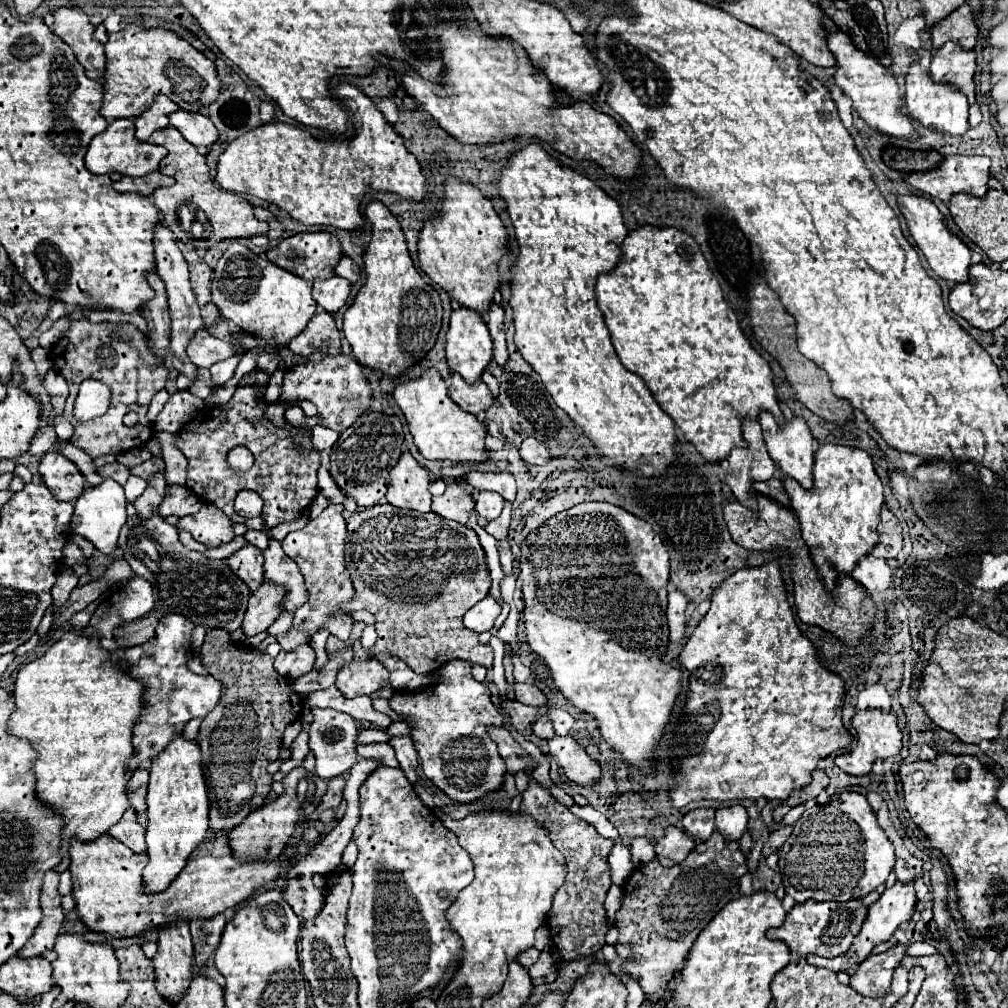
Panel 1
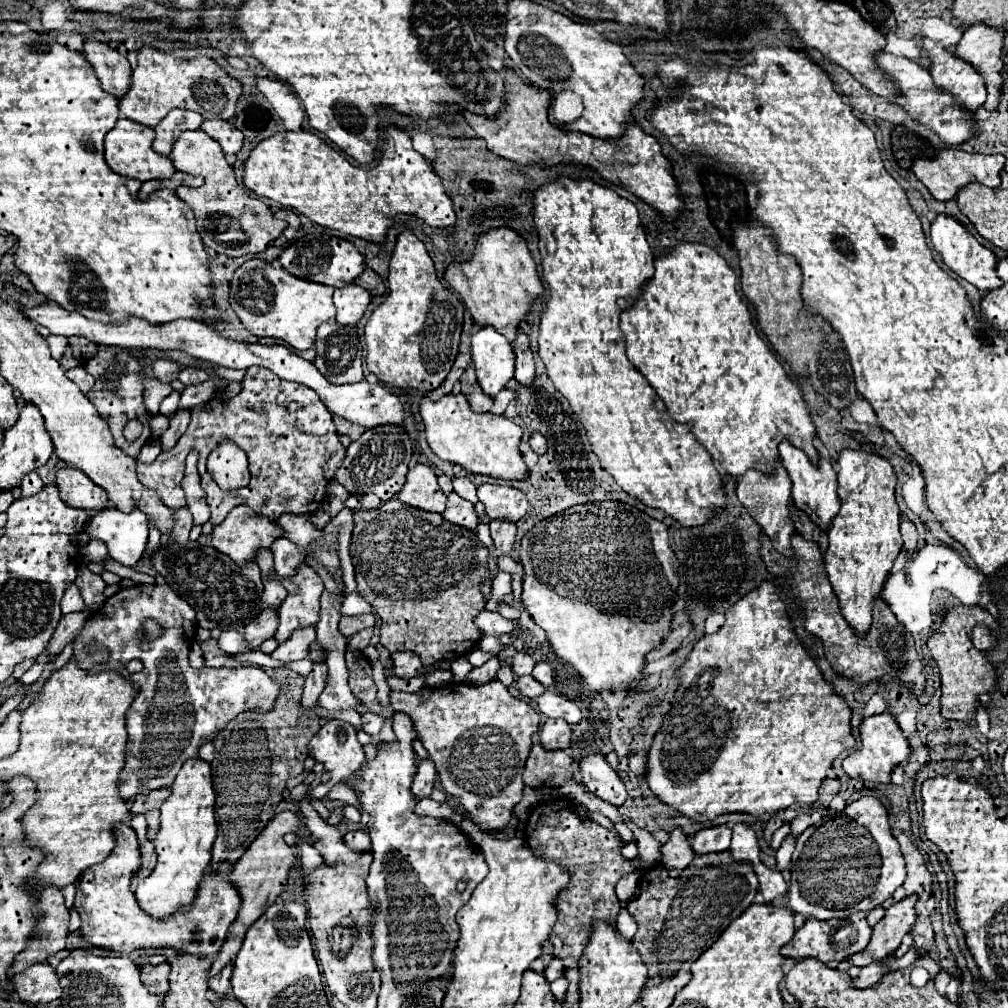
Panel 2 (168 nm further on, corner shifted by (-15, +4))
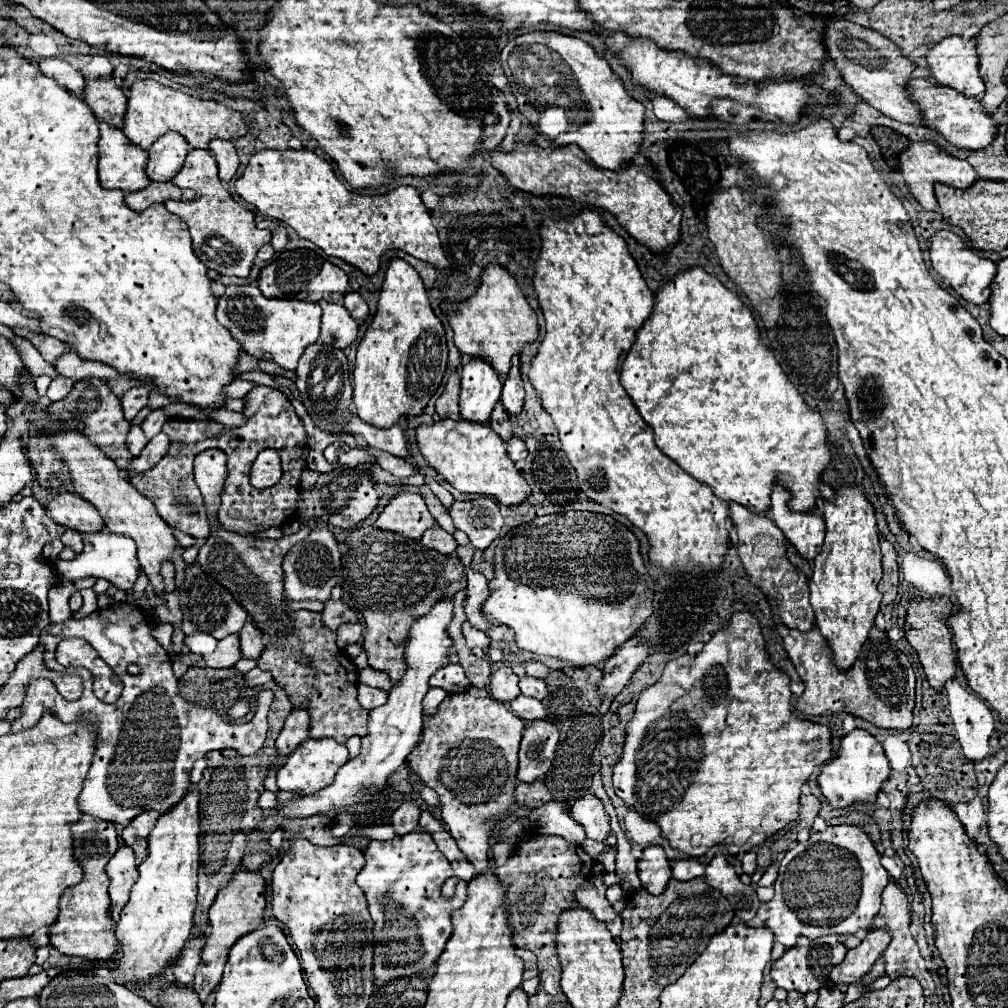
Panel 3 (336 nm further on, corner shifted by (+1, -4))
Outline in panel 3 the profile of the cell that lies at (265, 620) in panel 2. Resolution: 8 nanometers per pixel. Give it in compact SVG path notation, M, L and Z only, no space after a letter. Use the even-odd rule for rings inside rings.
M236 634L222 638L212 654L204 656L204 668L232 668L240 660L240 650L236 646Z

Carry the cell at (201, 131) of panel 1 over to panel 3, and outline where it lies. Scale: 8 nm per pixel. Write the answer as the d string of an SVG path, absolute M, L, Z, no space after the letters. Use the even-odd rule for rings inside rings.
M216 138L216 142L212 142L212 146L210 146L210 152L214 154L214 158L218 162L220 180L230 182L232 176L236 174L236 170L240 168L240 160L238 160L238 154L236 154L234 144L230 140Z

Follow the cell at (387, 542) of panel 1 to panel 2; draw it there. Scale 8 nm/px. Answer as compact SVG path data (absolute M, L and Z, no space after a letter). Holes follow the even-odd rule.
M392 498L388 502L384 502L380 508L376 510L356 510L354 512L354 532L352 532L352 542L350 542L350 556L352 556L352 562L354 562L354 568L356 568L356 582L358 582L358 594L376 608L380 620L382 620L382 626L380 626L380 644L388 650L388 652L396 652L396 650L410 650L414 654L420 656L420 660L430 666L430 664L436 664L440 660L456 660L460 656L466 656L468 652L474 650L474 646L478 646L480 638L482 638L482 632L474 626L474 618L476 614L480 614L486 606L486 600L484 600L484 594L482 594L482 582L484 578L488 578L488 554L490 554L490 548L484 546L480 540L476 540L476 532L468 530L468 528L462 528L458 524L452 524L452 522L446 522L442 514L438 512L426 512L426 510L418 510L418 508L412 508L412 506L404 506L400 500Z

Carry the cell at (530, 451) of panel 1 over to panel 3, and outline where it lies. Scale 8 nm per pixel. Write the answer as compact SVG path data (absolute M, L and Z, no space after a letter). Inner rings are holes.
M512 436L512 438L506 442L506 450L508 450L508 456L510 456L510 460L512 460L512 462L524 460L524 458L528 456L526 444L524 444L520 438L516 438L516 436Z

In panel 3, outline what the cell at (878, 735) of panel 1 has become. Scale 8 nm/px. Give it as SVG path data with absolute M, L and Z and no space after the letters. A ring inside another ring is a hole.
M852 730L848 736L842 738L840 748L830 762L818 774L818 786L822 796L830 802L832 808L846 808L856 802L876 802L882 782L890 774L890 764L878 740L870 736L866 730Z

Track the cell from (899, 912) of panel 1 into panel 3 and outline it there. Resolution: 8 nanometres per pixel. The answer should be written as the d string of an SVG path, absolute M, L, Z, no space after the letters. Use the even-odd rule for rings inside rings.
M870 930L866 938L862 940L862 944L856 946L854 950L848 950L842 964L834 966L828 980L836 986L838 984L848 986L860 980L874 966L874 962L882 956L882 952L888 948L888 942L890 942L890 936L886 930Z

